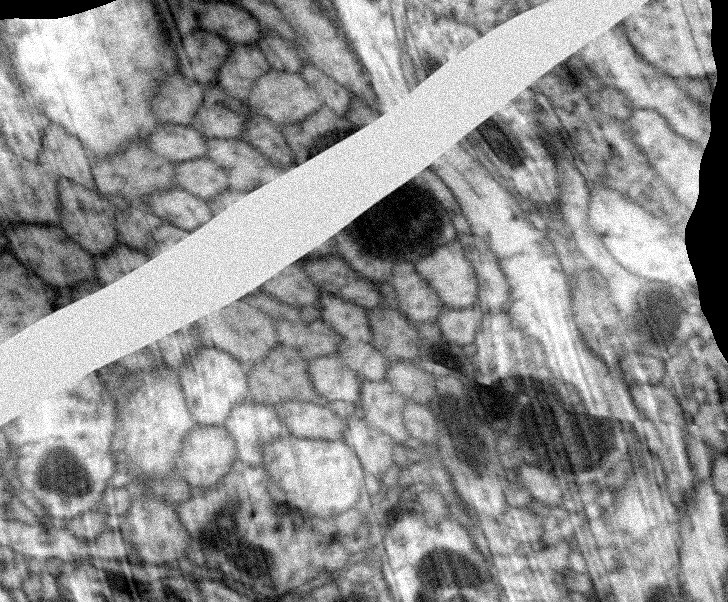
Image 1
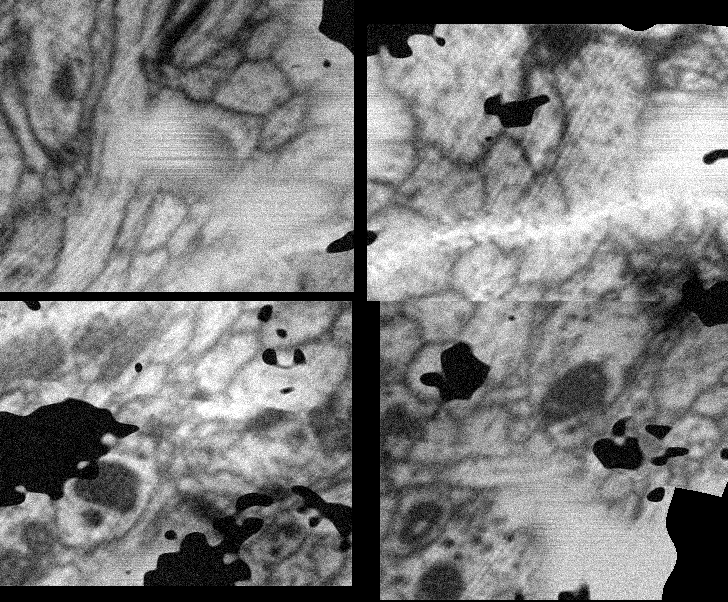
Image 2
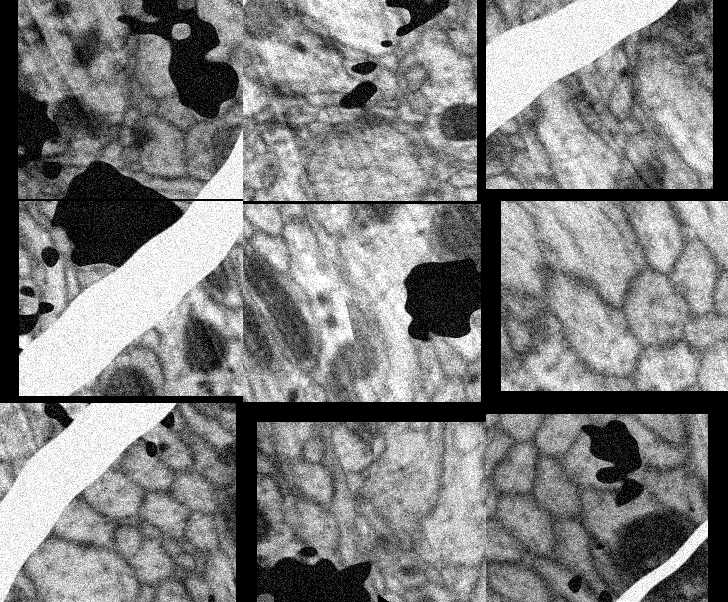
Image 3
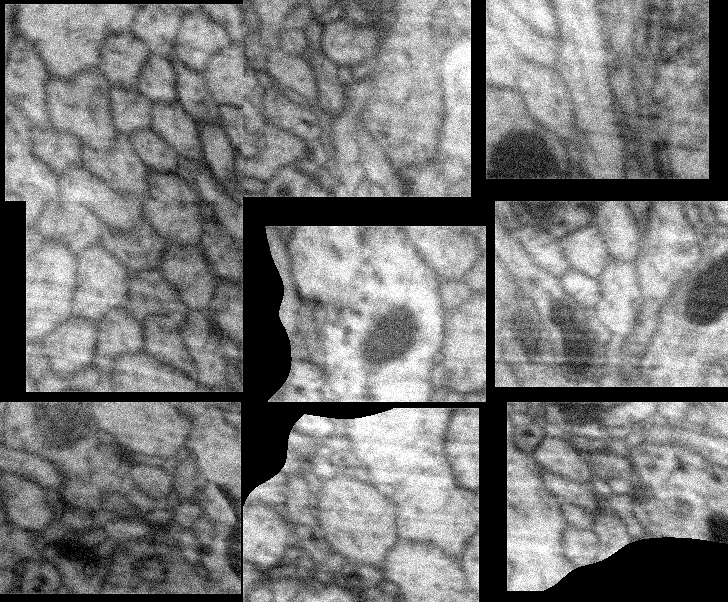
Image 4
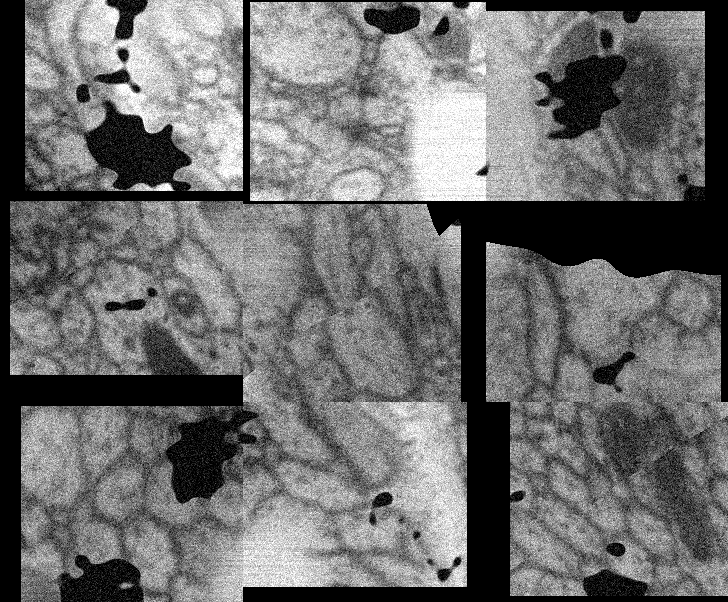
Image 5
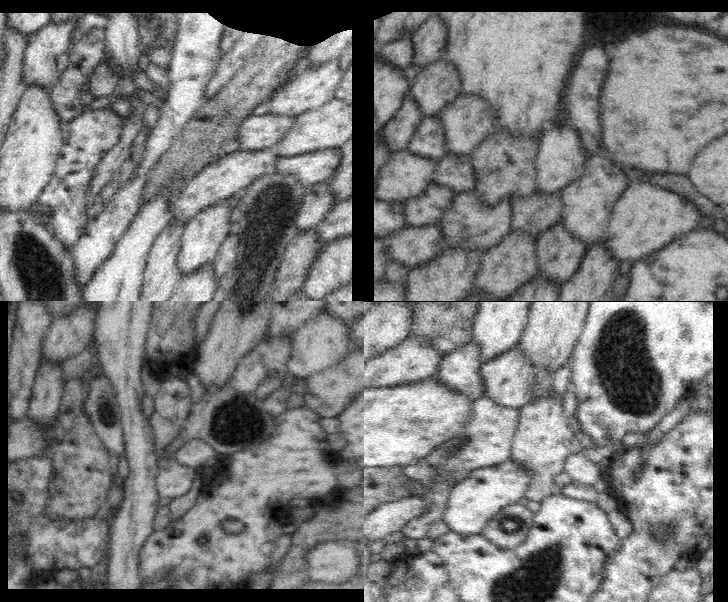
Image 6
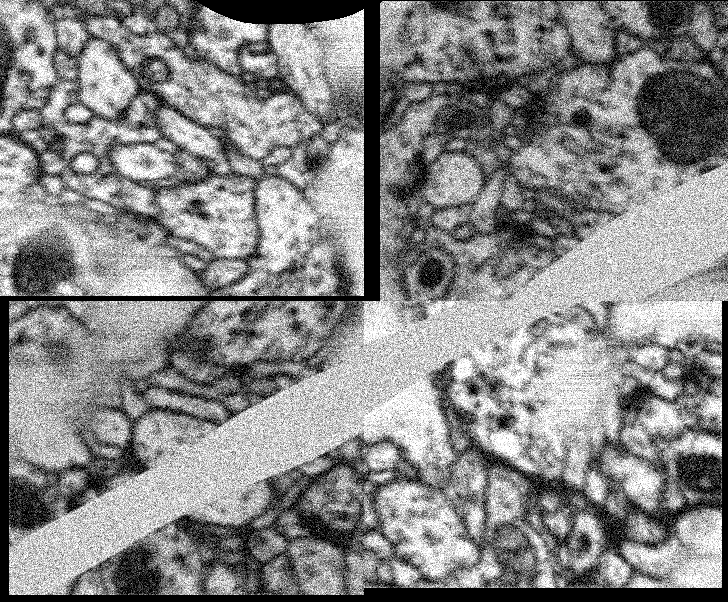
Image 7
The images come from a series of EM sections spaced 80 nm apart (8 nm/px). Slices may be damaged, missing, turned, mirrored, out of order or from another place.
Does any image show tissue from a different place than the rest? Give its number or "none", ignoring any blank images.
7

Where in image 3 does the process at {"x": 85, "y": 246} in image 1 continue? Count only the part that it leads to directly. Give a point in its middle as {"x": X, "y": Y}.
{"x": 660, "y": 318}

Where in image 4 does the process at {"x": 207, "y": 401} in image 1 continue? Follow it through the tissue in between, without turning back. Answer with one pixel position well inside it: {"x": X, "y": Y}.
{"x": 102, "y": 286}

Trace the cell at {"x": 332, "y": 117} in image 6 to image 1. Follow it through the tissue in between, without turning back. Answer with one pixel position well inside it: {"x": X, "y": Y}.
{"x": 287, "y": 100}

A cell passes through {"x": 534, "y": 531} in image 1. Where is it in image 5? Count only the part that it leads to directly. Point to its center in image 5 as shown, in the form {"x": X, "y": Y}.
{"x": 30, "y": 71}

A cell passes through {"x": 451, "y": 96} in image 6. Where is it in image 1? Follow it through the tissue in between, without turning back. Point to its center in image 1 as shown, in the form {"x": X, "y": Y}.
{"x": 203, "y": 52}

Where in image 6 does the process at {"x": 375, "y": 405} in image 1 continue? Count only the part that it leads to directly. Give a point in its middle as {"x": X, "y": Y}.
{"x": 322, "y": 345}

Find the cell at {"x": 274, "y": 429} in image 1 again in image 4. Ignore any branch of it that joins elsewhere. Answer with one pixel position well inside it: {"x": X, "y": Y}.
{"x": 117, "y": 333}

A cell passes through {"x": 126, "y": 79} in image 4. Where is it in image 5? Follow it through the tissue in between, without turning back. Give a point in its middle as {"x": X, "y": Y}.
{"x": 655, "y": 341}

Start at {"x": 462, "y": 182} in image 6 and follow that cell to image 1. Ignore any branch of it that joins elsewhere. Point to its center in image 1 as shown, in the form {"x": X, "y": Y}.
{"x": 179, "y": 142}

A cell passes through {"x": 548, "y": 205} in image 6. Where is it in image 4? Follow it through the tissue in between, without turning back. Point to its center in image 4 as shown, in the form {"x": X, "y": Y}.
{"x": 55, "y": 149}

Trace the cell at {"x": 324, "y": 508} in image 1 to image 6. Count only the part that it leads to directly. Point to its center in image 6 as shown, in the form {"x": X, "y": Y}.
{"x": 381, "y": 429}

